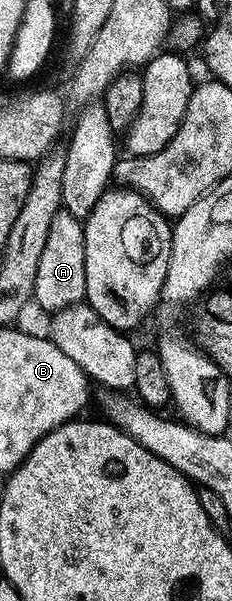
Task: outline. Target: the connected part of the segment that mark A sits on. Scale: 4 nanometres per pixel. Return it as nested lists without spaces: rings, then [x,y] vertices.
[[[60,209],[50,220],[50,232],[42,248],[42,260],[38,260],[38,276],[34,280],[34,302],[47,312],[65,310],[79,306],[85,301],[86,292],[86,248],[84,226],[68,210]]]

